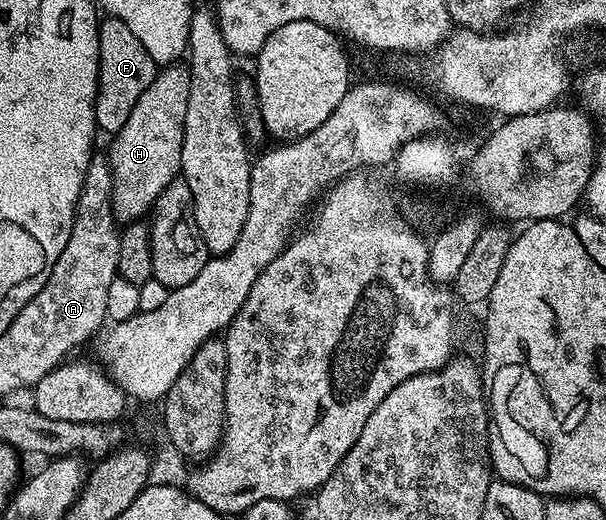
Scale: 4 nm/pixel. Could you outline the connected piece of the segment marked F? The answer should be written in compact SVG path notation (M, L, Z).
M111 16L103 17L98 26L98 84L96 106L94 107L95 125L107 134L123 128L132 107L140 94L148 88L158 71L154 59L144 50L136 34L128 26Z

